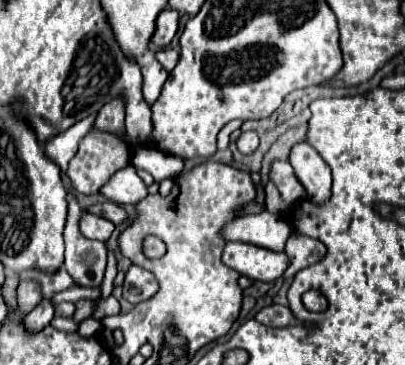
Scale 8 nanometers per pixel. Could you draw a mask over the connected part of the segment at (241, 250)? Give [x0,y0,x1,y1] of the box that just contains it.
[222,242,288,282]

